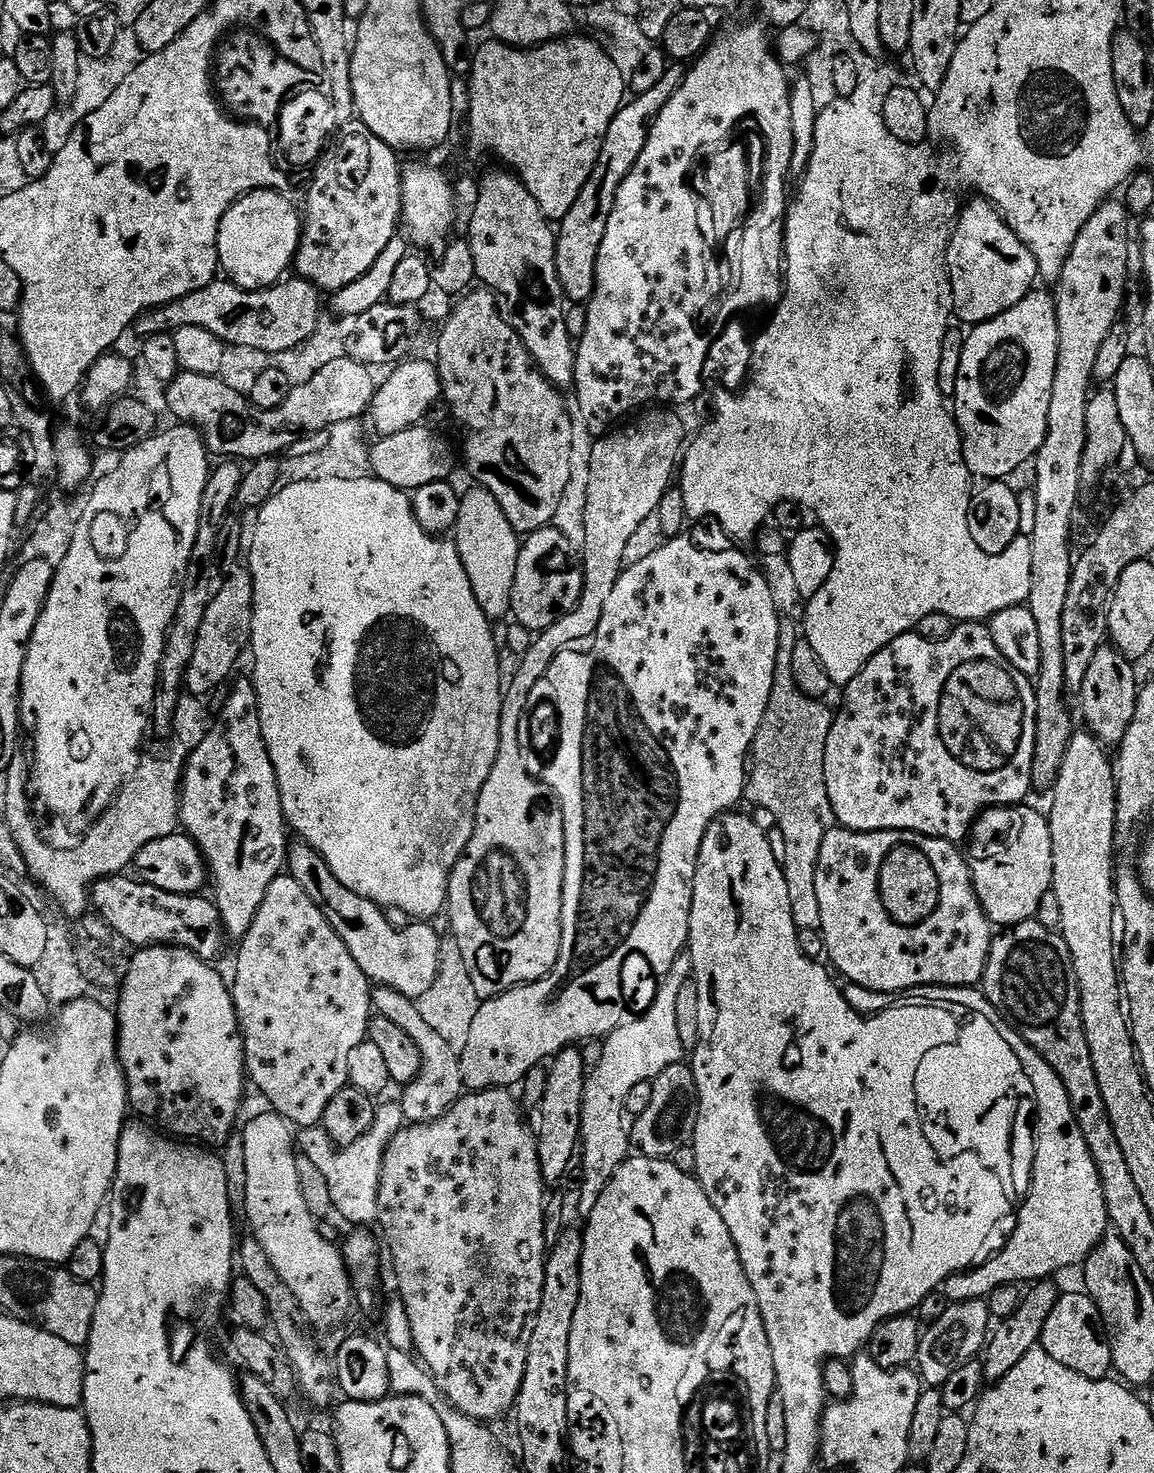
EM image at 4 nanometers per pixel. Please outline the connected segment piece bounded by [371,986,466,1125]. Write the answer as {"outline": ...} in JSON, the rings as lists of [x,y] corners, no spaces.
{"outline":[[[379,986],[371,989],[372,1006],[379,1015],[390,1018],[394,1026],[402,1026],[410,1038],[414,1038],[414,1046],[418,1046],[420,1055],[420,1069],[409,1084],[403,1085],[404,1092],[398,1097],[398,1103],[405,1121],[409,1125],[428,1124],[432,1120],[444,1116],[446,1112],[459,1102],[461,1096],[465,1095],[464,1075],[460,1069],[460,1061],[454,1046],[434,1030],[422,1018],[416,1009],[416,1001],[409,996],[398,994],[398,990],[381,988]]]}

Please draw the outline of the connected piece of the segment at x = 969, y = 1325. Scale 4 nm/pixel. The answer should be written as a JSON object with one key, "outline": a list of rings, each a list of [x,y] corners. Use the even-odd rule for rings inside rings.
{"outline":[[[963,1300],[951,1303],[942,1318],[929,1325],[921,1335],[916,1368],[927,1387],[940,1387],[950,1374],[970,1359],[975,1359],[985,1347],[992,1328],[988,1303],[983,1300]]]}

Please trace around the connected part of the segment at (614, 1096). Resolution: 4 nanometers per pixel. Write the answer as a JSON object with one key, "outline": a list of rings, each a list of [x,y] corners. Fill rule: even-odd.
{"outline":[[[676,963],[675,966],[671,970],[667,972],[667,974],[663,977],[664,980],[660,984],[660,989],[656,992],[656,997],[652,1000],[652,1005],[649,1006],[648,1009],[645,1010],[644,1013],[641,1014],[637,1020],[629,1019],[627,1022],[620,1025],[619,1028],[615,1028],[614,1031],[603,1041],[604,1049],[600,1052],[600,1061],[596,1064],[596,1069],[591,1069],[590,1075],[585,1079],[584,1082],[584,1114],[582,1120],[582,1156],[584,1152],[584,1181],[580,1184],[580,1212],[581,1217],[587,1218],[590,1213],[594,1210],[594,1206],[598,1202],[598,1198],[604,1193],[605,1186],[608,1185],[609,1180],[611,1180],[612,1175],[616,1173],[616,1169],[620,1167],[621,1164],[624,1163],[625,1160],[629,1159],[630,1156],[630,1136],[626,1131],[626,1124],[624,1128],[623,1120],[626,1120],[625,1112],[626,1105],[630,1099],[630,1097],[635,1093],[636,1089],[640,1087],[641,1084],[645,1082],[651,1082],[655,1080],[658,1074],[662,1074],[662,1070],[666,1070],[670,1066],[674,1066],[675,1064],[681,1063],[685,1059],[686,1049],[684,1047],[684,1043],[682,1042],[682,1038],[678,1038],[678,994],[686,987],[686,981],[689,979],[690,972],[687,967],[683,968],[683,963]]]}

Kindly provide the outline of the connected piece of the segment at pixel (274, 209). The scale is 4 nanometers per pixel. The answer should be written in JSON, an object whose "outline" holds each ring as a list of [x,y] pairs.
{"outline":[[[259,188],[256,192],[246,192],[239,200],[235,200],[226,210],[226,214],[220,223],[216,249],[220,259],[219,271],[231,283],[245,288],[247,292],[257,292],[259,288],[271,288],[285,279],[284,271],[293,267],[296,259],[296,251],[300,245],[300,233],[302,231],[302,212],[283,196],[283,191],[270,188]]]}

